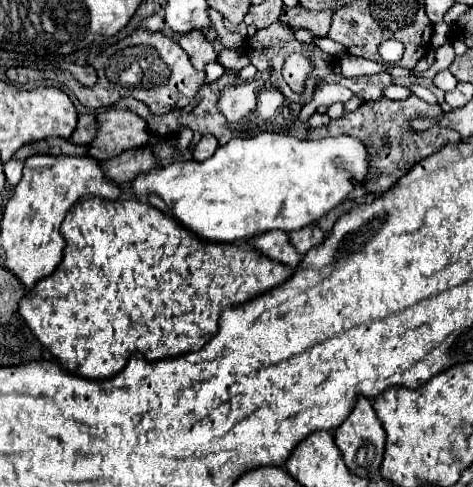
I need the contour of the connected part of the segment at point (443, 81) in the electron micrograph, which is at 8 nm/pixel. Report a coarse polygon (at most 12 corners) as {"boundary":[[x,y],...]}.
{"boundary":[[445,69],[433,77],[433,83],[445,93],[457,87],[457,79]]}

